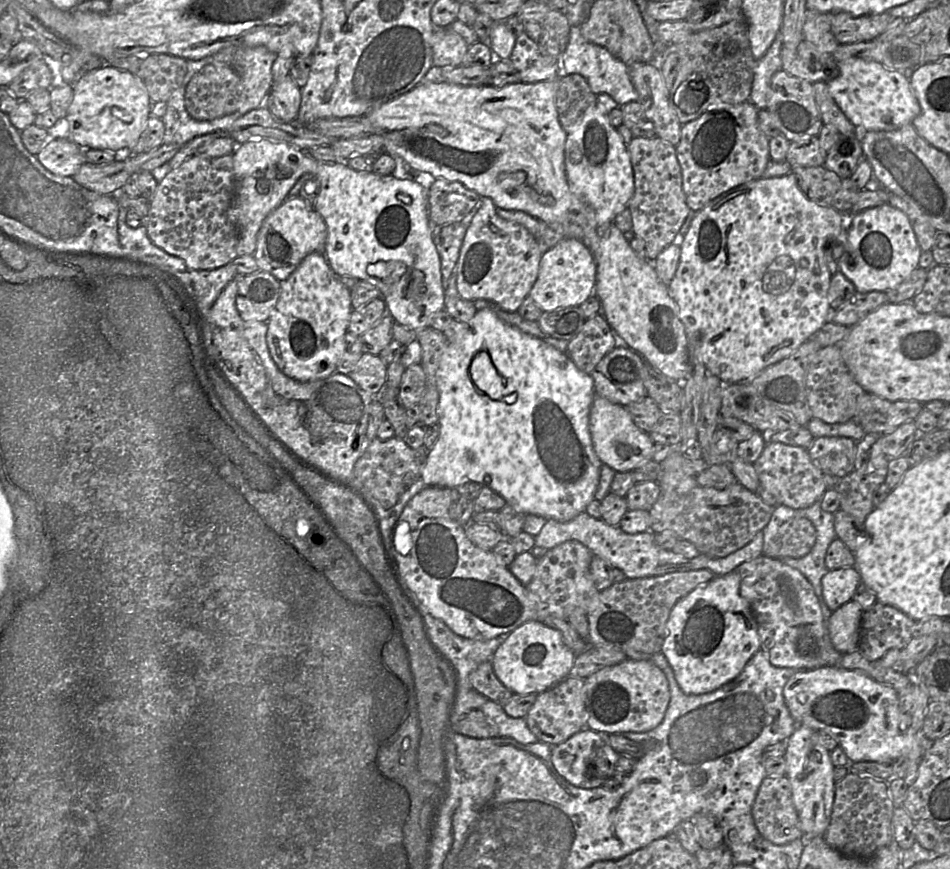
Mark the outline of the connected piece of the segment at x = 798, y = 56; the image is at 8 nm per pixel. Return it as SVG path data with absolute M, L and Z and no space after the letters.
M802 41L796 49L782 46L782 71L810 83L828 82L839 75L838 61L832 53L821 52L816 45Z

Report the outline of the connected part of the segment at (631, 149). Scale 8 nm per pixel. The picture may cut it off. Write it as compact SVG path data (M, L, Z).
M633 137L627 146L634 173L634 194L628 203L632 215L633 231L636 237L645 242L648 261L655 261L658 255L670 244L679 242L678 233L691 209L686 203L686 196L682 185L682 172L676 156L676 146L661 140L659 137L651 139Z

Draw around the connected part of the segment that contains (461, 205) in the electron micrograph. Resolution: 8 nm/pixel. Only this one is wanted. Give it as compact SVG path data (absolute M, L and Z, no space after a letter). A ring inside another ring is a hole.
M415 173L415 180L427 190L428 217L432 226L460 222L481 201L475 191L460 182Z

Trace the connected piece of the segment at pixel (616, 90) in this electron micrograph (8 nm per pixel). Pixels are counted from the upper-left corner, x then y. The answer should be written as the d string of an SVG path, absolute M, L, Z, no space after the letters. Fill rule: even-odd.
M580 26L570 29L569 42L559 59L559 78L571 74L581 75L595 95L606 93L619 105L639 101L639 95L629 76L628 66L613 56L606 48L587 41L581 34Z

